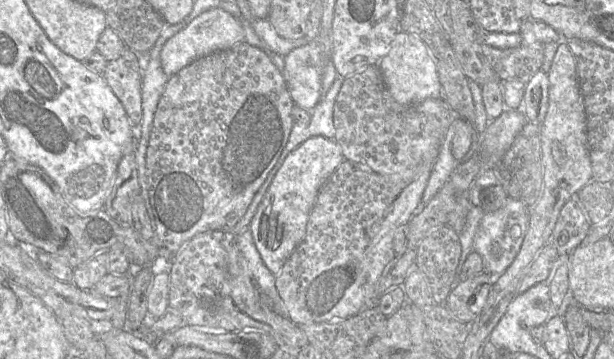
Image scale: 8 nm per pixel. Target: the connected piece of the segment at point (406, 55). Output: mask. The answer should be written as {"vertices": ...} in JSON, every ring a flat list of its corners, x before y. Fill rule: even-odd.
{"vertices":[[399,30,377,66,391,96,399,104,410,105,428,98,442,97,436,64,425,43,415,34]]}

